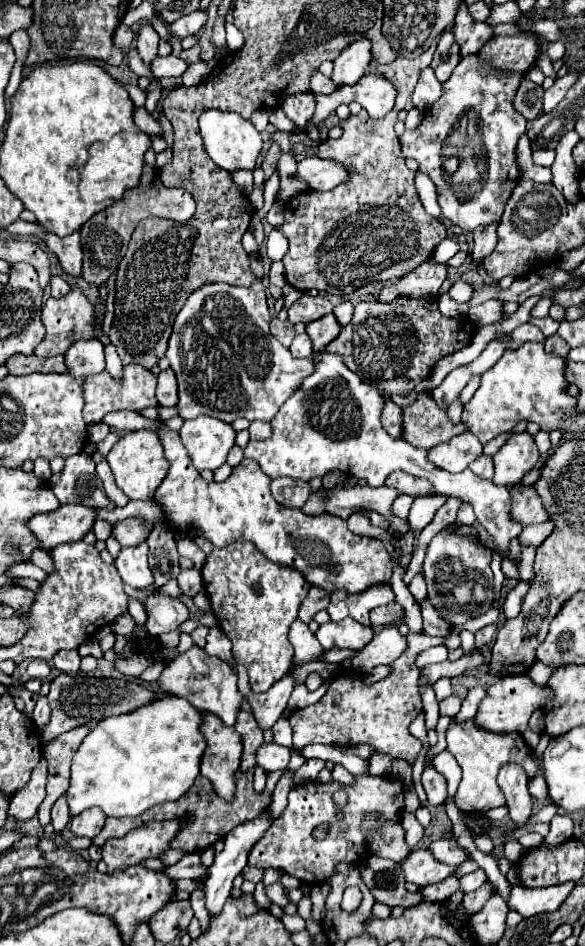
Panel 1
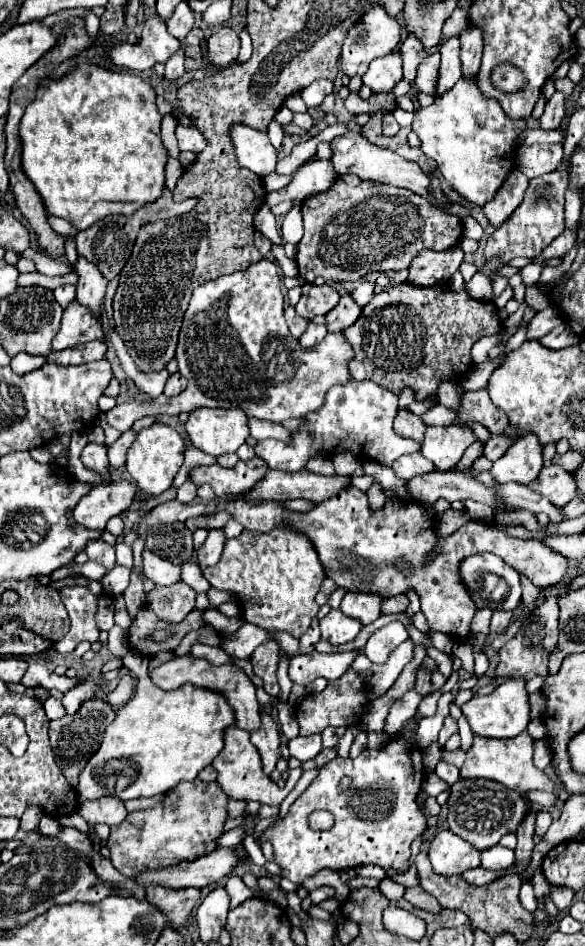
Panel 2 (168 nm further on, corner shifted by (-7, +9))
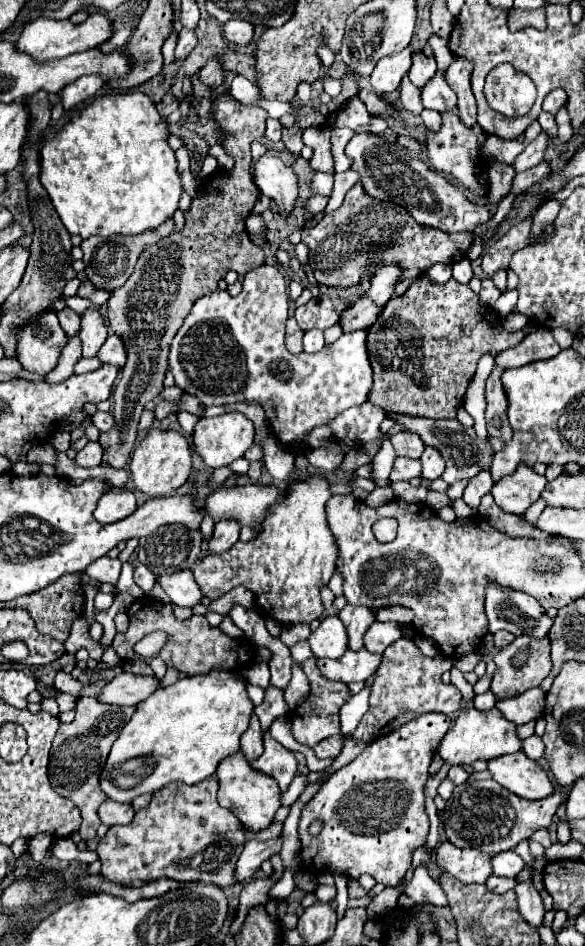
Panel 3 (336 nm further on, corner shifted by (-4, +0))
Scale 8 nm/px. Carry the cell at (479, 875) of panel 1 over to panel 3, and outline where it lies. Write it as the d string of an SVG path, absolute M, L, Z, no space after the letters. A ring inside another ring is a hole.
M512 850L494 854L490 858L490 864L492 864L492 874L494 876L510 876L510 878L514 878L524 868L524 860Z

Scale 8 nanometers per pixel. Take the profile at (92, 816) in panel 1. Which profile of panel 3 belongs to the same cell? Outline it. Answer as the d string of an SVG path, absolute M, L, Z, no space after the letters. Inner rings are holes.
M106 800L98 808L98 816L102 824L118 826L118 824L128 824L134 818L134 810L132 810L132 804L118 804L114 800Z

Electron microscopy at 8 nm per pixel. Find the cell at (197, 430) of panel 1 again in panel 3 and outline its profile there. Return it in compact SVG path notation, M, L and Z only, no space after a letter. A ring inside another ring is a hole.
M228 412L214 418L198 420L192 434L194 450L206 466L220 468L242 458L254 442L254 426L240 412Z

